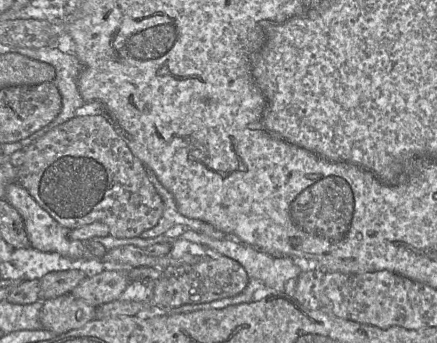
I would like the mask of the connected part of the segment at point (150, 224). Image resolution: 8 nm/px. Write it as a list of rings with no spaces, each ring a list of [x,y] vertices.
[[[89,115],[74,117],[67,122],[60,124],[30,144],[28,147],[23,148],[26,152],[25,162],[22,166],[18,167],[17,183],[24,187],[35,201],[46,211],[49,215],[56,220],[61,226],[69,229],[77,229],[93,222],[101,222],[109,227],[110,235],[116,238],[132,238],[139,237],[145,230],[151,229],[156,226],[163,216],[164,202],[162,197],[151,183],[147,169],[143,162],[136,157],[126,142],[116,132],[112,124],[102,115]]]

